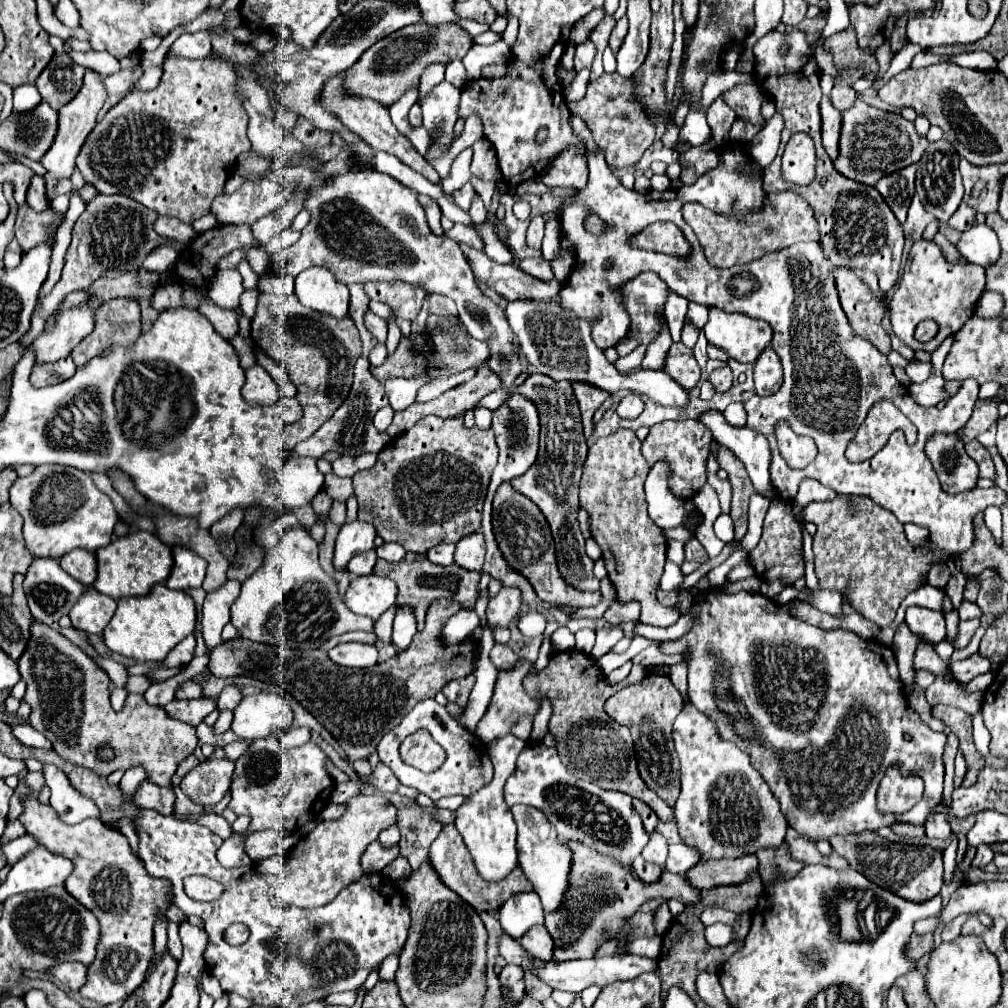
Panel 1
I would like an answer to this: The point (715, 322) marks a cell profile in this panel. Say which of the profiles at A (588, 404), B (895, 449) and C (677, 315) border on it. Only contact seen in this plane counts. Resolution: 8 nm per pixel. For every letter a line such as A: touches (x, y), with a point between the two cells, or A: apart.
A: apart
B: touches (749, 317)
C: apart

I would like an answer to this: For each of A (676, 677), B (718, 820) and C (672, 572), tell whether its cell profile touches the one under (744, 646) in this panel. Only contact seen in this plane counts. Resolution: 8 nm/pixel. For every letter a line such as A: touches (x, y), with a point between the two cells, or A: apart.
A: touches (687, 680)
B: touches (747, 755)
C: apart

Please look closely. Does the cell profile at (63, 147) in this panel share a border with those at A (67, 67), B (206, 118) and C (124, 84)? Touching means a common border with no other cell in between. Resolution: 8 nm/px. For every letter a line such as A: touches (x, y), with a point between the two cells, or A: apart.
A: touches (76, 93)
B: touches (82, 145)
C: touches (105, 86)

